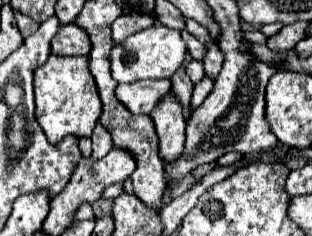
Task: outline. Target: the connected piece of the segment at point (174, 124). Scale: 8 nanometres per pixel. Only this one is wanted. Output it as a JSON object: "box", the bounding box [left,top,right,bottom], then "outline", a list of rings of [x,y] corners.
{"box":[151,91,185,161],"outline":[[[169,91],[157,109],[151,111],[159,135],[159,153],[163,161],[175,161],[185,147],[185,117],[181,101]]]}

